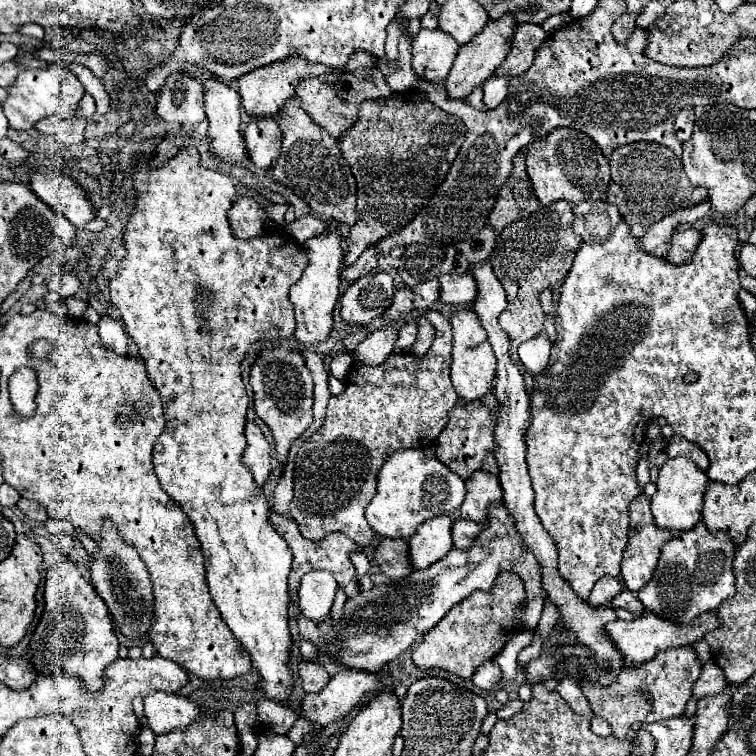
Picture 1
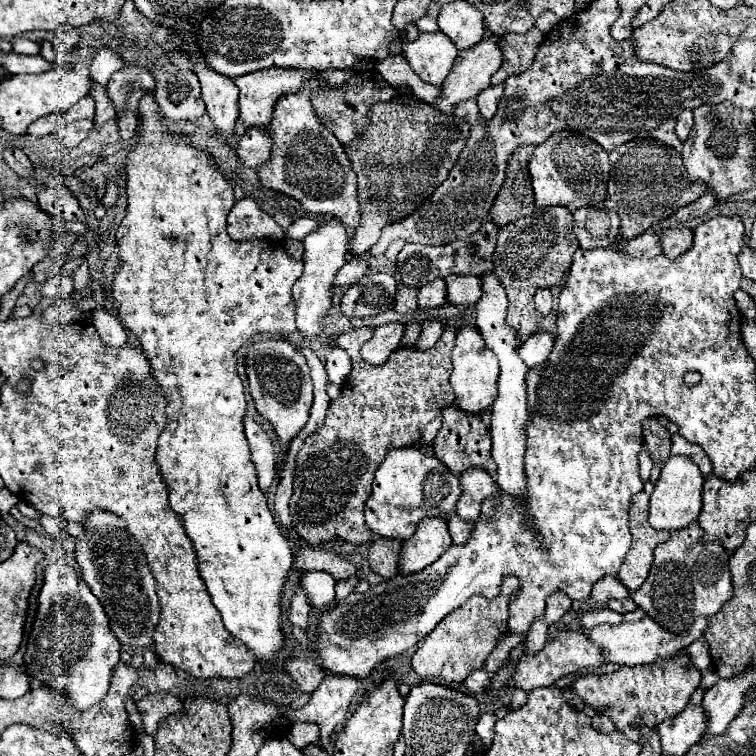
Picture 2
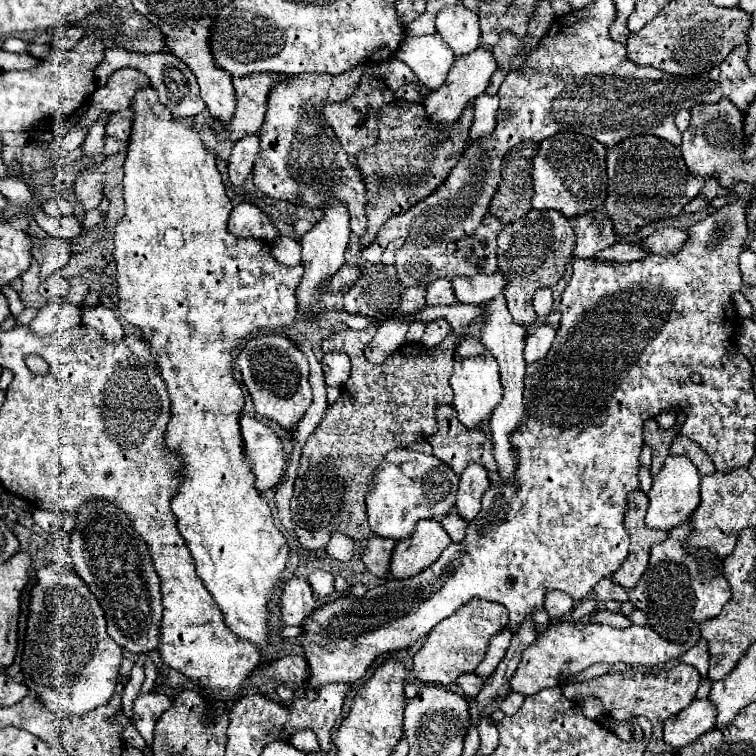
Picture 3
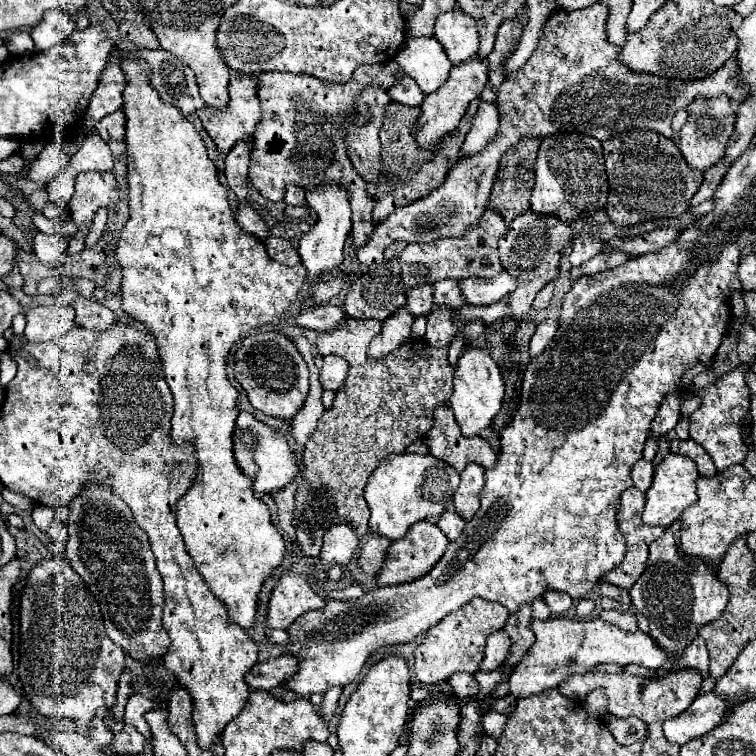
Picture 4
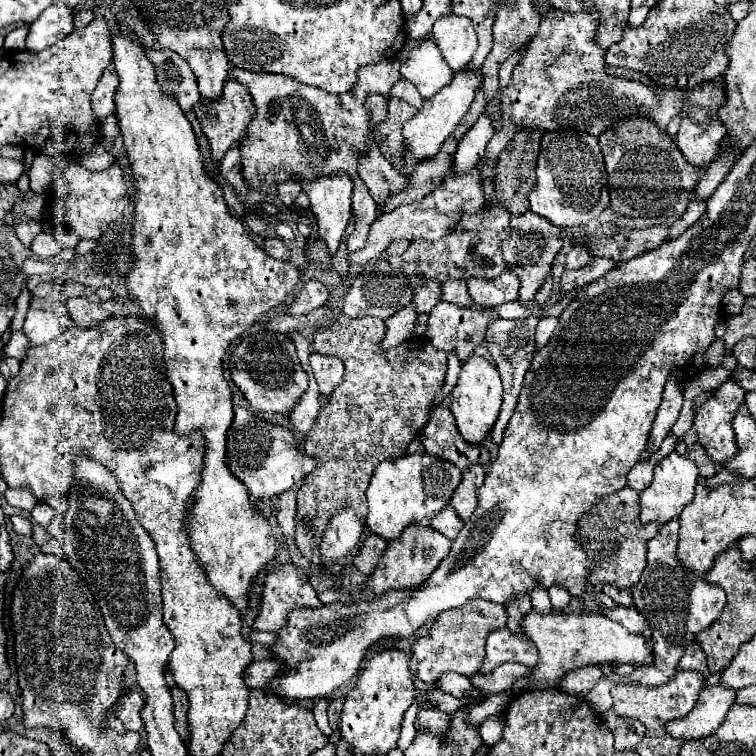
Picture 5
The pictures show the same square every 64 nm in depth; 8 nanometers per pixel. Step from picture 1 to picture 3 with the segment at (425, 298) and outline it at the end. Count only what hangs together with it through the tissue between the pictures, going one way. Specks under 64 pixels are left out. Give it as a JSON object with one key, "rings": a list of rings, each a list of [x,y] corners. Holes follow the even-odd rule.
{"rings":[[[436,280],[428,286],[426,294],[428,306],[438,306],[438,304],[458,304],[454,292],[452,292],[452,282],[450,280]]]}

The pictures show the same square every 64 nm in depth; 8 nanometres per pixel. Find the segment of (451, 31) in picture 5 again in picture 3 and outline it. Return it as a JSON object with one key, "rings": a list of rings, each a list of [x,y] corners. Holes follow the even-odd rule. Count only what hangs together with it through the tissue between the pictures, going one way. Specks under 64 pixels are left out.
{"rings":[[[462,4],[442,8],[436,16],[436,32],[452,48],[454,56],[464,56],[480,46],[480,26],[474,12]]]}

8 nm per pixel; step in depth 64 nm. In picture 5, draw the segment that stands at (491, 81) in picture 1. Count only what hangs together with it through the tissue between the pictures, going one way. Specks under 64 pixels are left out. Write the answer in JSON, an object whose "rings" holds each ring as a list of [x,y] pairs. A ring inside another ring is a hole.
{"rings":[[[482,114],[476,124],[464,134],[464,138],[458,144],[458,150],[454,154],[454,166],[452,172],[456,176],[468,174],[470,168],[474,168],[478,164],[478,160],[484,158],[484,150],[488,140],[494,136],[494,128],[492,122],[486,114]]]}

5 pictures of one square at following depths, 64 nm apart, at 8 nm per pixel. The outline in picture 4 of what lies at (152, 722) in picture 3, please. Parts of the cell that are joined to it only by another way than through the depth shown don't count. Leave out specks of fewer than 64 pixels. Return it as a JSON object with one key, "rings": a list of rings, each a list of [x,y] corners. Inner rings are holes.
{"rings":[[[134,692],[134,694],[128,698],[126,712],[124,712],[124,722],[126,722],[126,724],[132,724],[144,738],[150,740],[152,734],[150,734],[148,722],[144,720],[144,714],[146,714],[148,710],[154,710],[156,706],[158,706],[156,700],[148,700],[148,698],[144,698],[142,694]]]}

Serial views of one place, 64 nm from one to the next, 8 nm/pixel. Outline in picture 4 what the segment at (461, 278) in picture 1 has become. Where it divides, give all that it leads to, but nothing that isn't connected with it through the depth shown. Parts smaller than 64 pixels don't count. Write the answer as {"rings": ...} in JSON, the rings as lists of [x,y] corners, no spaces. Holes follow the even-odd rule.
{"rings":[[[506,270],[500,272],[500,276],[494,276],[492,280],[482,278],[468,278],[460,280],[462,294],[466,296],[466,302],[472,306],[488,306],[494,302],[500,302],[502,298],[508,298],[510,292],[516,290],[516,278],[512,278]]]}

